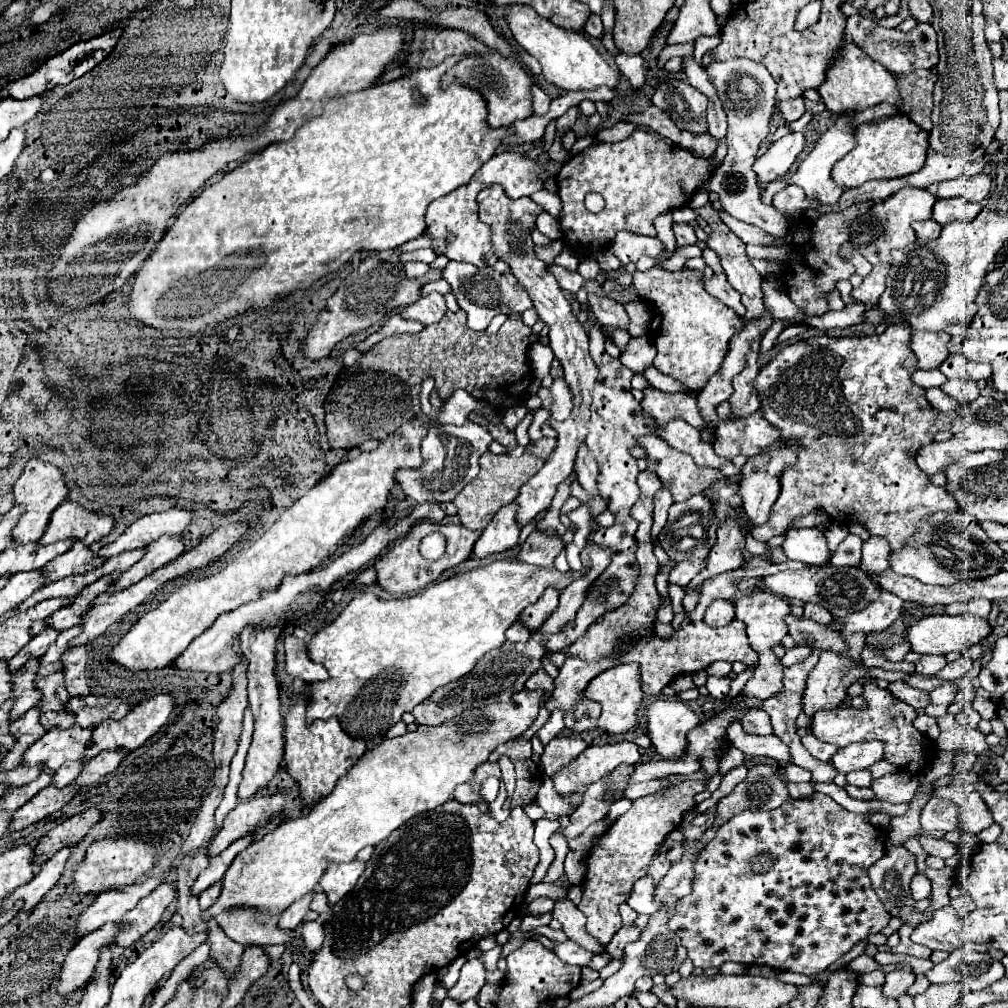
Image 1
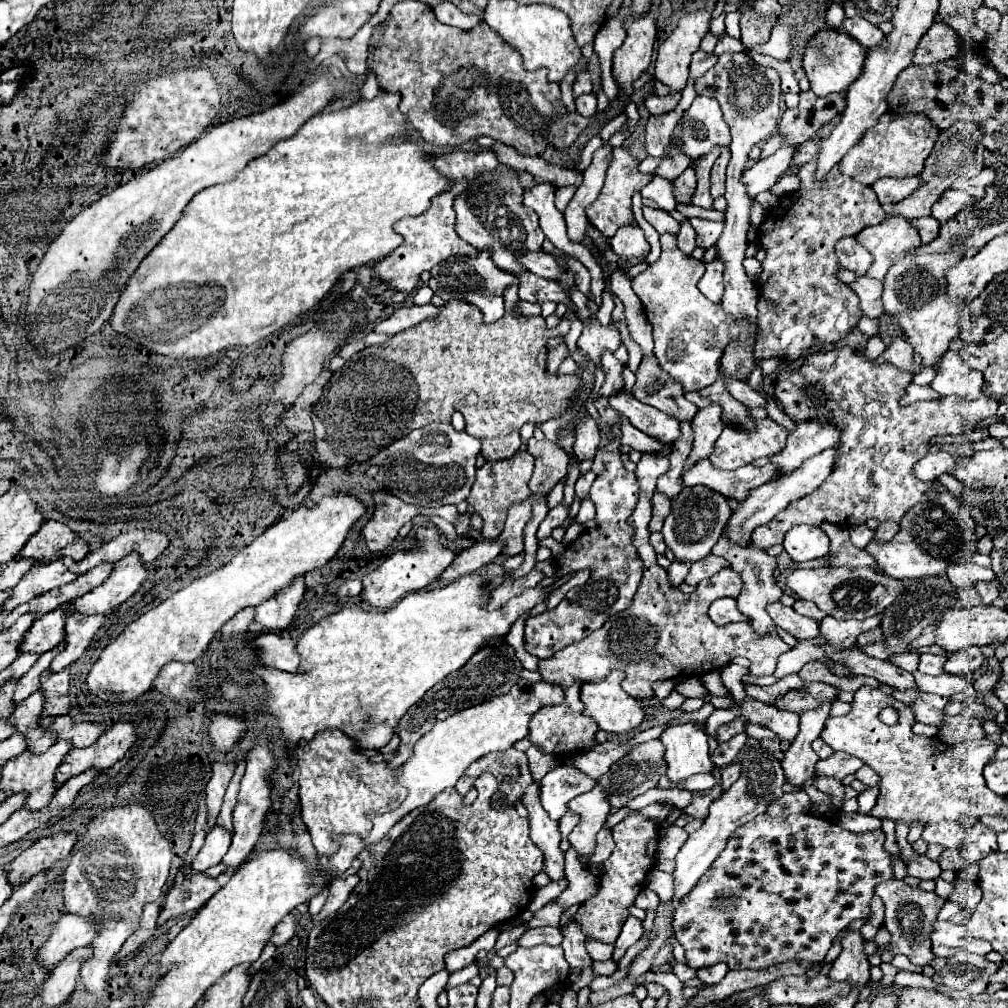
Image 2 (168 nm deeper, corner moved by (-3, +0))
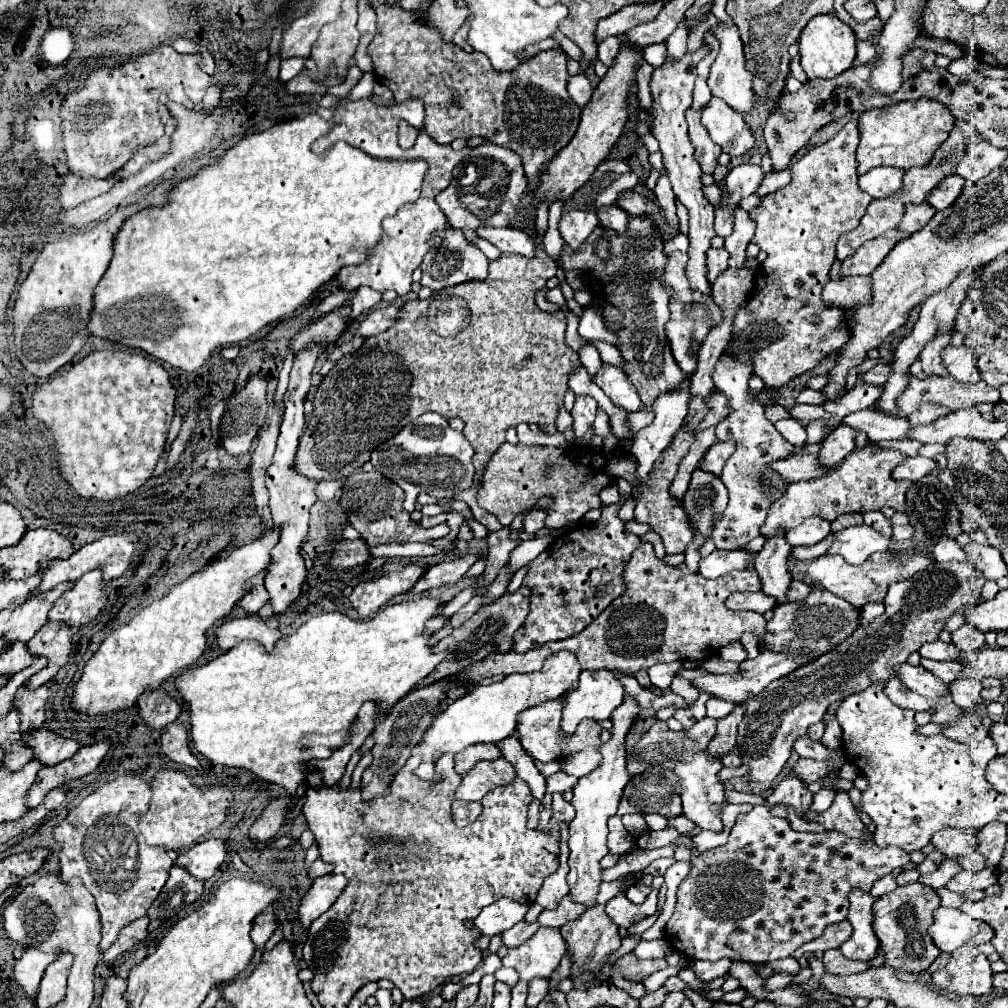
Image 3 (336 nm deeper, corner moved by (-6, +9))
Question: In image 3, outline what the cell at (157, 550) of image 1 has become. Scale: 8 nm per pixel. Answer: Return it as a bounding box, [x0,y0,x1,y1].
[48,571,106,627]

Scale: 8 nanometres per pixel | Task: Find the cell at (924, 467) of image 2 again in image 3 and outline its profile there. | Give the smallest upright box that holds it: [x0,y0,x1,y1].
[892,457,936,481]

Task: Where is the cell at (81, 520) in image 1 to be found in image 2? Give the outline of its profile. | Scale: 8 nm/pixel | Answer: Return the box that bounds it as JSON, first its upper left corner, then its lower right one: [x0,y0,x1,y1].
[19,520,89,562]

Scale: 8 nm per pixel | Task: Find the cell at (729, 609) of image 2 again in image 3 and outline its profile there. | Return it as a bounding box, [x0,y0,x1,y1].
[726,593,776,613]

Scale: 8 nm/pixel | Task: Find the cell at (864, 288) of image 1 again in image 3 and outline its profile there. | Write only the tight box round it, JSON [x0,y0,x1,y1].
[824,277,870,307]

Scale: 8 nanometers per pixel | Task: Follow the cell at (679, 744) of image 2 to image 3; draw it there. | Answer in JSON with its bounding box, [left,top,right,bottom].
[674,739,726,831]

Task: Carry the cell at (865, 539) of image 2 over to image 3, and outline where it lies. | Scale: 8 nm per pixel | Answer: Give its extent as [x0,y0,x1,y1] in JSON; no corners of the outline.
[864,511,892,537]

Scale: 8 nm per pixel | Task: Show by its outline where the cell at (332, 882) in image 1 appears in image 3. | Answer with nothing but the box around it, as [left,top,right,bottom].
[298,875,346,929]

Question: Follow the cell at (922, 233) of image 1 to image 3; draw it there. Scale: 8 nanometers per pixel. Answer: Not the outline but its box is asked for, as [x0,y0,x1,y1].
[900,203,936,235]

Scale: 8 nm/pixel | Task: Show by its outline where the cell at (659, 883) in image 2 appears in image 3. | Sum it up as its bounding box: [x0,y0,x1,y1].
[644,962,687,993]

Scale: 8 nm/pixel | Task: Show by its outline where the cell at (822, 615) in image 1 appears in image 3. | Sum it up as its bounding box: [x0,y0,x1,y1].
[788,581,810,601]

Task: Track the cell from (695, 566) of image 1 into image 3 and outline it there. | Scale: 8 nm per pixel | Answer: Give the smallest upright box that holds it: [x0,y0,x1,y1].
[698,549,750,579]

